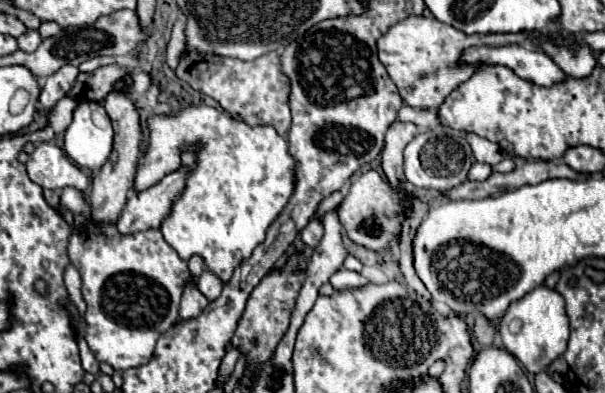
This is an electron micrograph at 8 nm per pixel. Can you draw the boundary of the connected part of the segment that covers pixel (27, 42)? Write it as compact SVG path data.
M28 31L26 35L22 35L22 39L18 39L18 47L22 49L22 51L26 51L26 53L32 53L32 51L36 51L36 47L40 45L40 35L38 35L38 31Z

